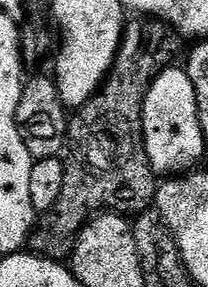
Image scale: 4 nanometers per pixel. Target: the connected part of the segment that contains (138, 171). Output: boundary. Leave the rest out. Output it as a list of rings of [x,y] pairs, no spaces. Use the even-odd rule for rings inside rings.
[[[138,16],[126,23],[123,39],[119,45],[119,51],[115,57],[115,62],[111,66],[111,71],[107,74],[107,80],[99,87],[99,92],[88,100],[88,102],[78,107],[70,115],[67,123],[67,136],[65,139],[65,149],[62,151],[61,157],[63,160],[63,171],[65,172],[65,184],[61,184],[61,196],[57,196],[57,204],[53,204],[51,210],[42,211],[38,215],[35,223],[35,229],[31,231],[31,237],[29,239],[29,246],[34,253],[38,254],[41,258],[54,258],[56,260],[67,260],[71,257],[71,249],[75,246],[75,240],[79,237],[79,231],[87,225],[89,219],[100,212],[114,212],[124,216],[138,216],[148,209],[154,203],[155,192],[157,189],[157,175],[154,170],[151,169],[149,160],[147,159],[147,149],[143,143],[143,98],[147,94],[147,89],[151,86],[151,81],[166,70],[168,66],[172,65],[173,59],[171,58],[175,54],[175,42],[173,37],[173,31],[166,22],[160,22],[159,19],[150,16]]]

